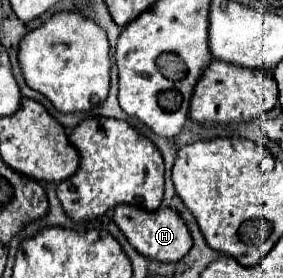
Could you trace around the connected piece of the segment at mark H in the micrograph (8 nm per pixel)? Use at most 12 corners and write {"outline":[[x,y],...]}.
{"outline":[[119,204],[113,218],[143,256],[181,260],[193,244],[173,208]]}

